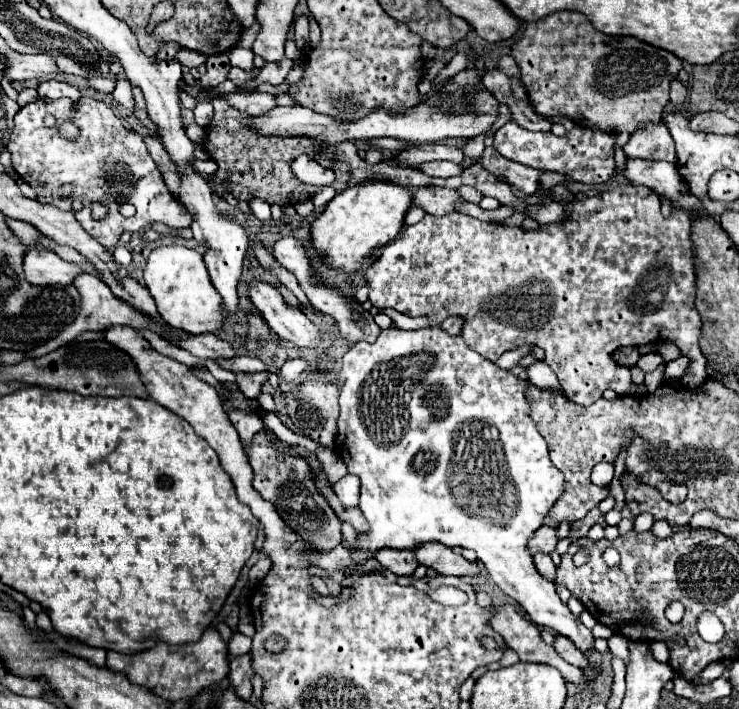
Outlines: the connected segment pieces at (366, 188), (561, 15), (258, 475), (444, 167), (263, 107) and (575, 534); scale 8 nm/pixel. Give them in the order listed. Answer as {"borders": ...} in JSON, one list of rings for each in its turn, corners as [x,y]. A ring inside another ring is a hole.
{"borders":[[[[367,179],[351,185],[343,193],[337,193],[325,211],[313,221],[311,237],[315,249],[319,249],[335,269],[357,271],[375,247],[387,245],[397,237],[403,227],[405,213],[413,205],[411,187],[397,185],[383,179]]],[[[559,11],[559,13],[553,13],[553,15],[545,17],[545,19],[527,23],[523,35],[511,47],[511,57],[519,65],[521,83],[525,85],[527,95],[529,95],[529,101],[531,101],[531,107],[535,109],[537,115],[541,115],[541,117],[557,117],[557,115],[561,115],[561,117],[571,119],[579,127],[599,127],[603,133],[623,133],[623,131],[625,133],[635,133],[639,127],[643,127],[647,123],[661,123],[665,105],[669,103],[669,85],[677,77],[677,73],[681,69],[681,59],[675,57],[673,53],[669,53],[665,49],[659,49],[659,47],[653,47],[653,45],[647,45],[643,41],[637,41],[635,37],[627,37],[627,35],[623,35],[623,37],[605,35],[605,33],[593,29],[591,21],[583,13],[579,13],[579,11]]],[[[261,429],[259,433],[253,435],[253,441],[245,445],[245,453],[249,457],[249,463],[253,467],[255,479],[253,487],[255,491],[265,499],[271,501],[281,515],[281,519],[299,535],[303,541],[313,545],[319,551],[331,551],[337,547],[343,537],[341,537],[341,523],[335,515],[333,509],[329,509],[329,503],[325,497],[319,493],[313,475],[309,473],[309,463],[305,457],[291,455],[289,451],[281,451],[275,445],[275,439],[271,437],[269,431]]],[[[431,161],[431,163],[423,163],[423,167],[419,169],[433,177],[455,177],[463,173],[463,167],[451,161]]],[[[237,91],[237,93],[227,93],[225,97],[227,97],[229,105],[245,111],[251,117],[267,115],[271,109],[277,107],[277,97],[271,95],[271,93],[243,93],[243,91]]],[[[598,507],[593,508],[591,511],[587,513],[587,515],[579,520],[575,521],[571,524],[571,531],[569,534],[569,538],[572,542],[577,539],[584,537],[589,532],[590,528],[598,522],[601,513]]]]}

